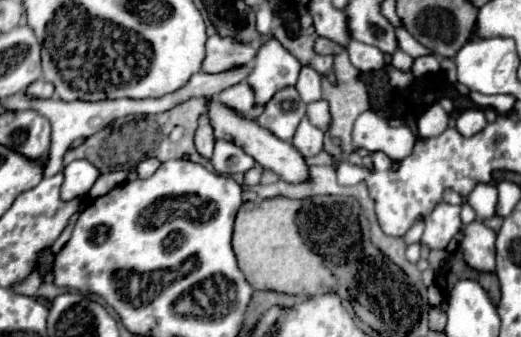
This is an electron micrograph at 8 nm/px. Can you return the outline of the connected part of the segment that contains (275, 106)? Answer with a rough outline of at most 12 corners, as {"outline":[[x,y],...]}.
{"outline":[[294,86],[278,90],[256,122],[292,140],[306,102]]}

